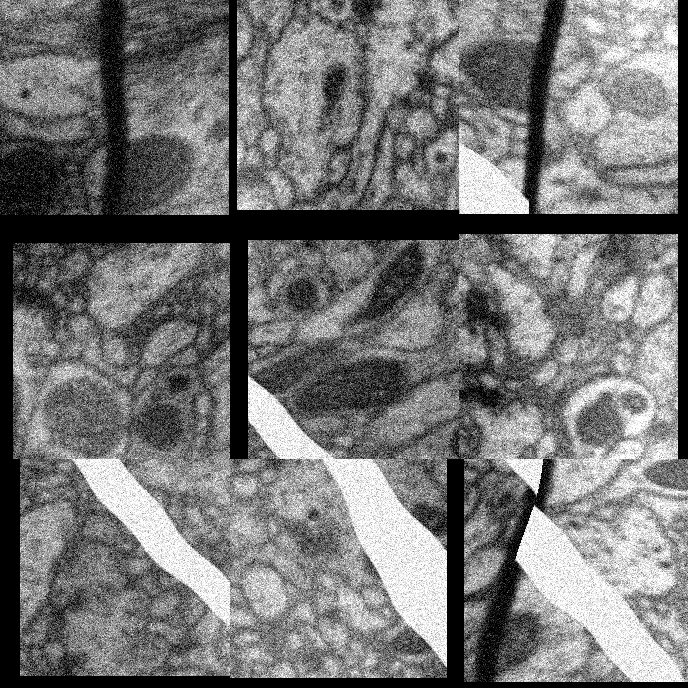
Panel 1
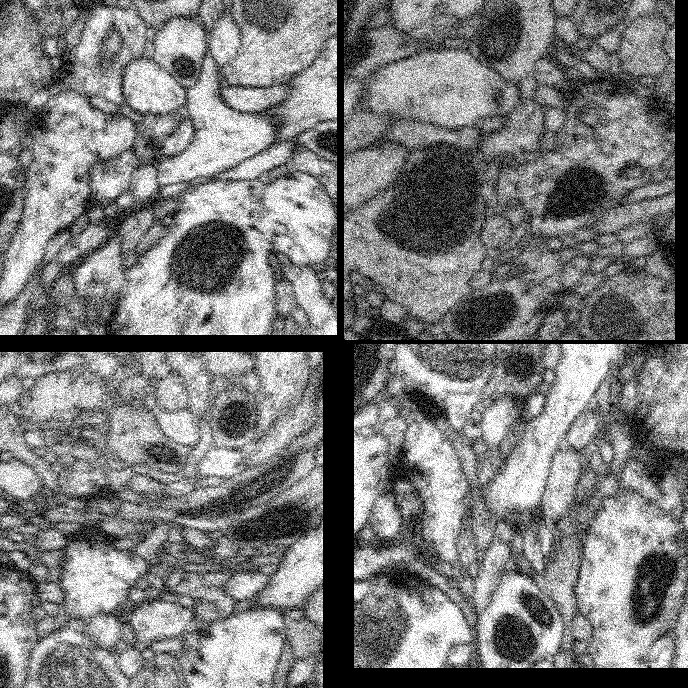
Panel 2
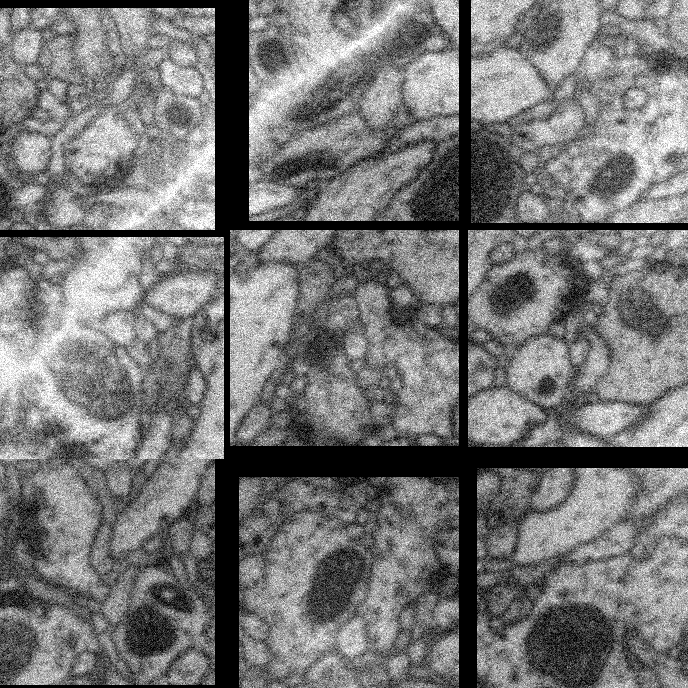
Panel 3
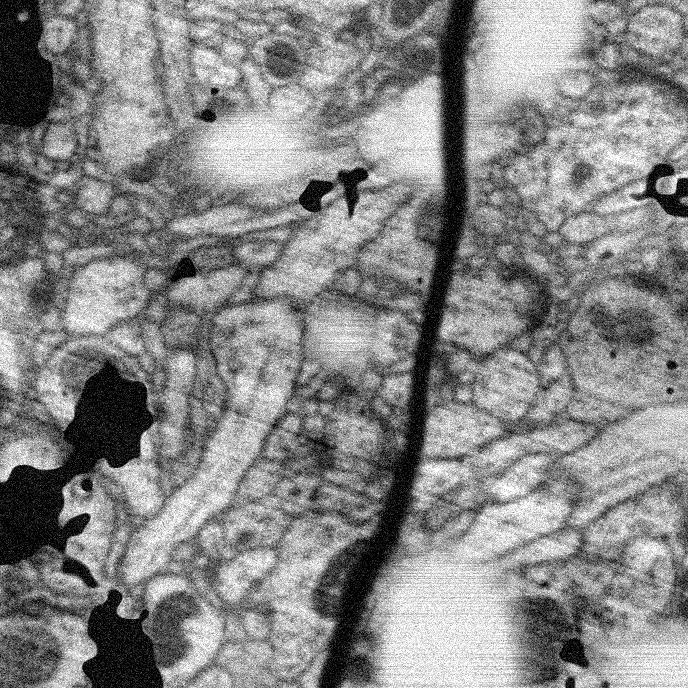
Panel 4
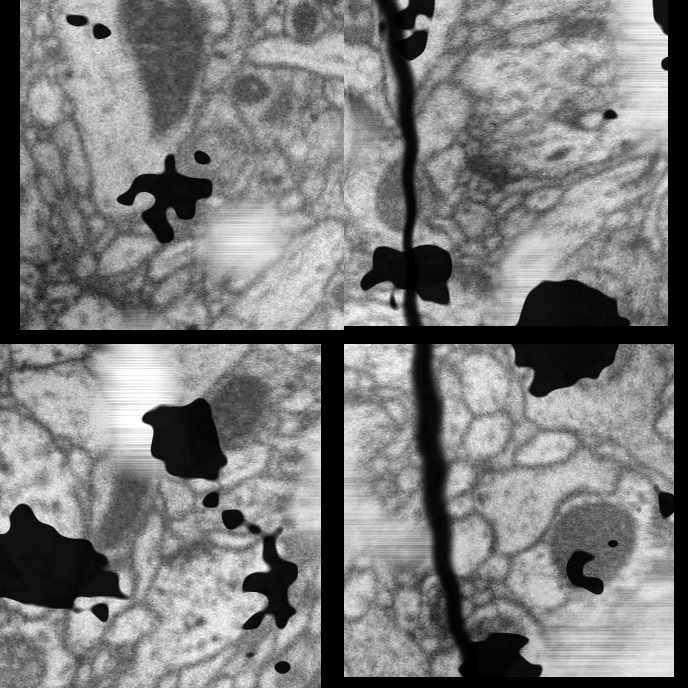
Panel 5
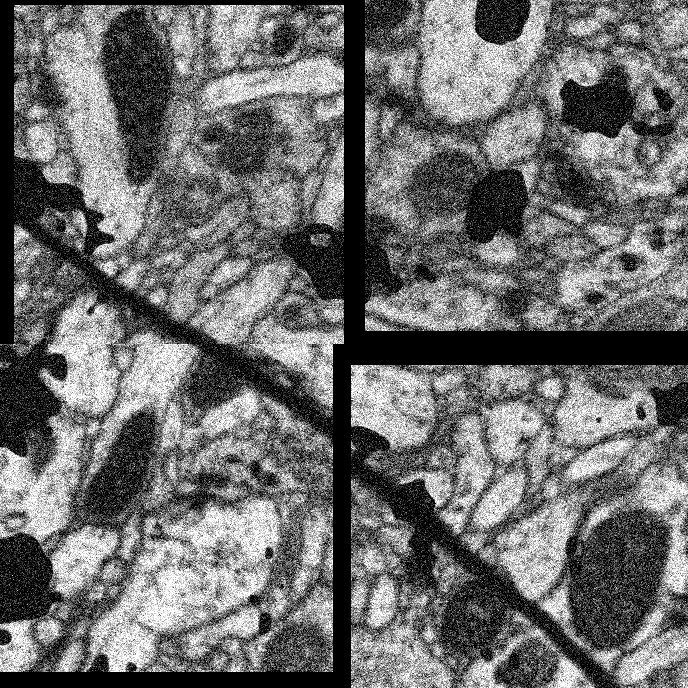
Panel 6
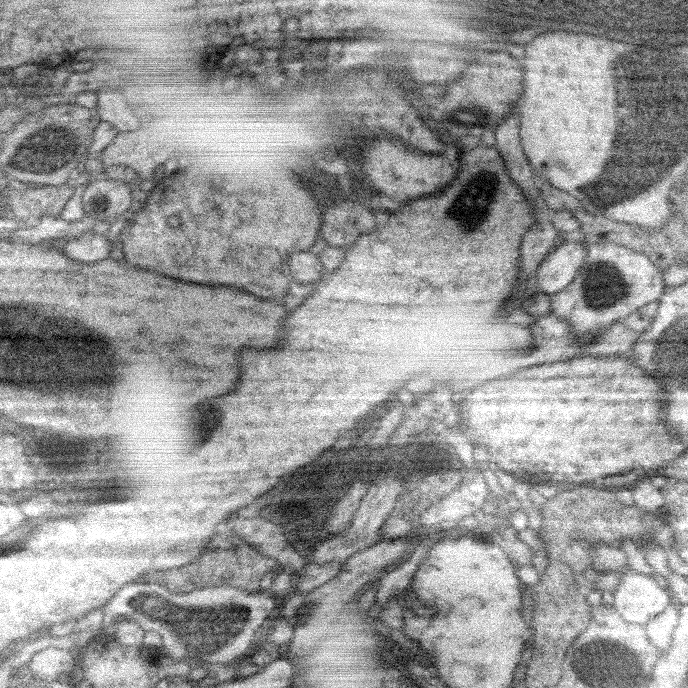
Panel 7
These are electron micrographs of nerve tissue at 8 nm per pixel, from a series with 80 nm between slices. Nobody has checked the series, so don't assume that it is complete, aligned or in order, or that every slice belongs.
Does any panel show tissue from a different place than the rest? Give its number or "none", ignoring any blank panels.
7

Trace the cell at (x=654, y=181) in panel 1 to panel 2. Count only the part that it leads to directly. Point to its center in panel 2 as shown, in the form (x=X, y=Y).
(x=239, y=99)

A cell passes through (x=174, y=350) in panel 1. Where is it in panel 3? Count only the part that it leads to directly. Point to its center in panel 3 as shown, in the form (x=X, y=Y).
(x=183, y=295)

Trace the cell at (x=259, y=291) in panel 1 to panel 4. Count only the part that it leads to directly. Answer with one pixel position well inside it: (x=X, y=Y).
(x=209, y=70)

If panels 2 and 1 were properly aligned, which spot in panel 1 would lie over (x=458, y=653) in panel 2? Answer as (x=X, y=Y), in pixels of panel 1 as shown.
(x=533, y=453)

